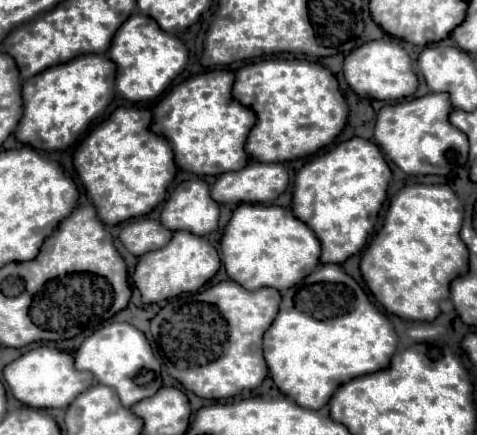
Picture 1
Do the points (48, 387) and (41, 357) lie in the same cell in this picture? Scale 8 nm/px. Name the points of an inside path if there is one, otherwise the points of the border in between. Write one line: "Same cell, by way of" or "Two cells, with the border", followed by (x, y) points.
Same cell, by way of (48, 372)

